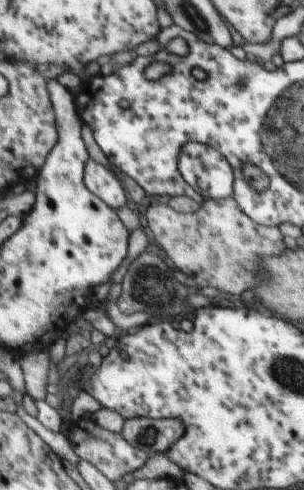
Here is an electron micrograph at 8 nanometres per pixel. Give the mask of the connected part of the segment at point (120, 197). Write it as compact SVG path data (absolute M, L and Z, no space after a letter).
M89 158L84 171L84 182L93 193L104 199L112 208L126 204L126 194L116 175L106 166Z

